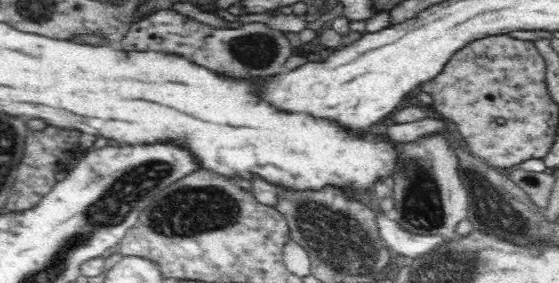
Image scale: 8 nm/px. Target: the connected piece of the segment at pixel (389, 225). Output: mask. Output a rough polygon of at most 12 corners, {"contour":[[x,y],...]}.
{"contour":[[378,212],[379,235],[407,261],[444,242],[442,236],[414,234],[394,214]]}

